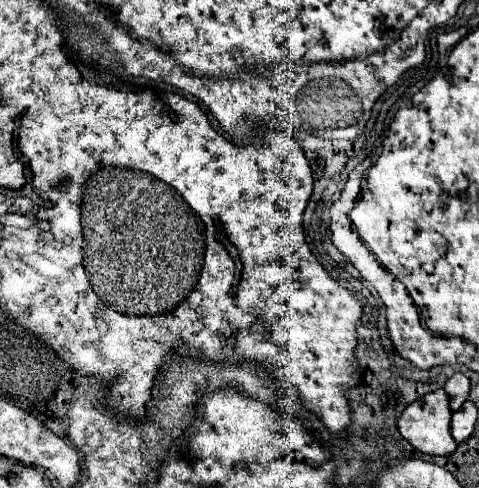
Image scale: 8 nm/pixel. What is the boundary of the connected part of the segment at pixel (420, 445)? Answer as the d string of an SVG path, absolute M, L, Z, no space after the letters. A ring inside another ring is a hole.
M435 390L423 398L419 398L417 402L409 404L399 418L397 428L399 428L401 436L423 454L431 454L431 456L453 454L457 448L457 442L453 442L453 436L451 436L451 416L453 416L453 412L449 408L447 392Z

